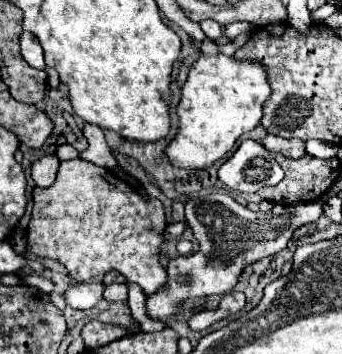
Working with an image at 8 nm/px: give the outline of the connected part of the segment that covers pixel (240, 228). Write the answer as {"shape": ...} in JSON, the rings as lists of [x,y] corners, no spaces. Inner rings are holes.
{"shape":[[[209,194],[201,198],[185,200],[185,220],[199,240],[201,248],[197,254],[179,256],[169,260],[167,272],[169,282],[161,292],[147,296],[147,314],[153,320],[165,320],[177,312],[177,304],[187,298],[201,298],[213,294],[227,294],[237,284],[245,266],[281,252],[291,234],[303,224],[317,222],[323,214],[323,202],[293,202],[293,204],[273,204],[273,210],[253,212],[239,202],[235,202],[229,194]]]}

